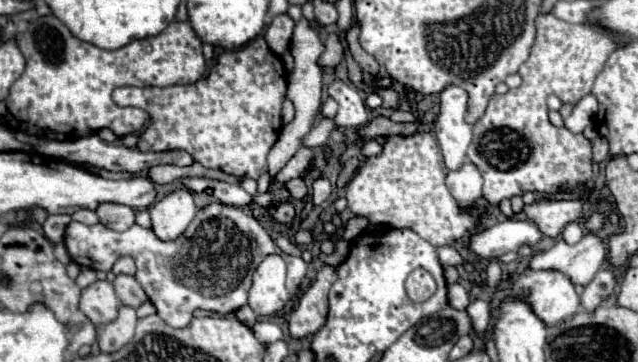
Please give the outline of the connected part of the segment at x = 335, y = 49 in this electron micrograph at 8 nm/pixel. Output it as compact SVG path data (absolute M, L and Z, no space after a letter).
M331 33L325 41L325 51L323 55L319 57L319 65L321 67L337 67L339 65L339 59L341 59L341 43L337 39L335 33Z

